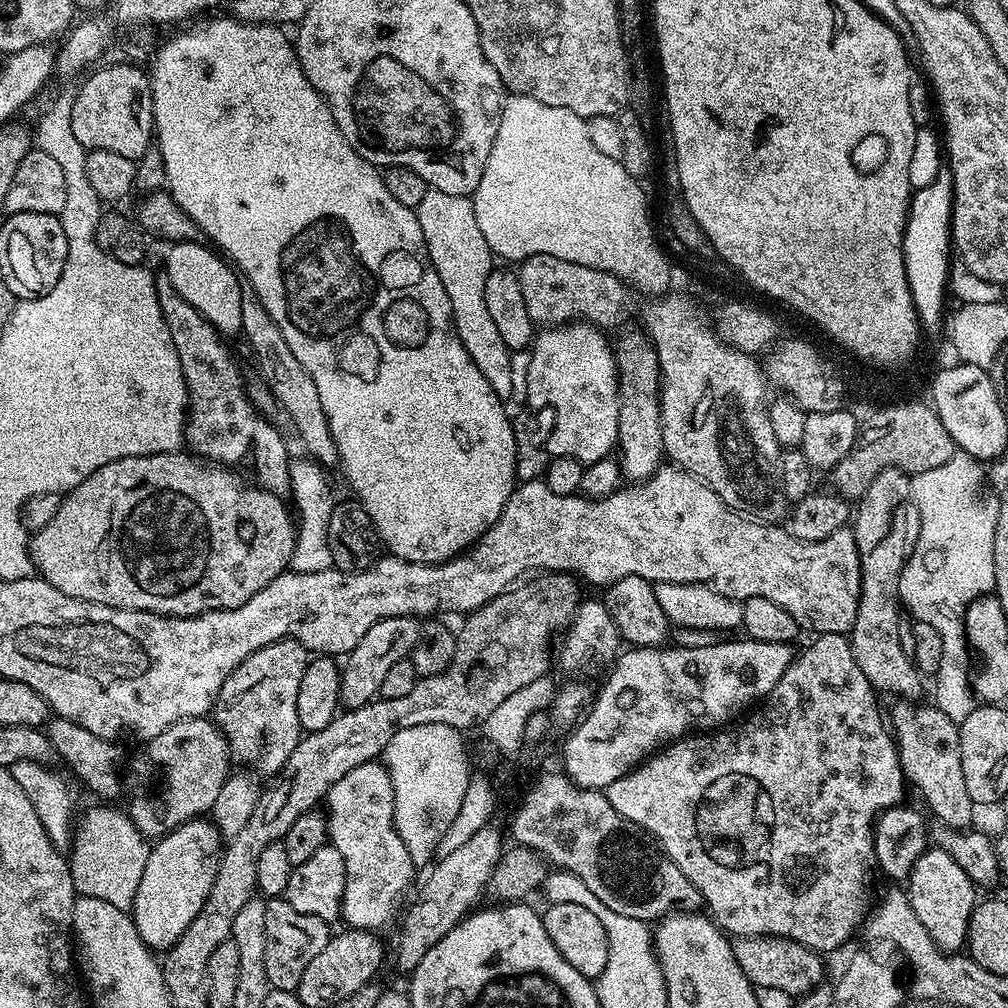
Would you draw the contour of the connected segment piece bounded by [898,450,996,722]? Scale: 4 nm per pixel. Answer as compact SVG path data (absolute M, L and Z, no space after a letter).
M960 450L949 455L942 466L924 472L924 536L917 534L916 544L904 564L898 597L913 621L921 620L934 626L942 638L942 666L934 677L934 704L957 722L964 720L974 707L973 677L970 672L968 674L970 645L964 634L964 611L973 600L991 593L996 587L996 509L976 505L980 468L974 457Z

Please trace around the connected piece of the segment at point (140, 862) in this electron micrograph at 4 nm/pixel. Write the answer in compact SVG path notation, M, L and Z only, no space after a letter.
M98 804L85 814L81 824L79 821L72 840L69 867L77 895L100 898L118 909L129 911L151 849L131 817L112 807Z

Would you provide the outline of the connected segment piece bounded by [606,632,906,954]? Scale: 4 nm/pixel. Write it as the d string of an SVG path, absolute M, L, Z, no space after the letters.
M826 632L817 635L815 639L801 656L799 653L793 659L792 665L782 674L772 693L764 697L755 709L757 712L745 724L740 724L737 728L729 727L727 730L712 730L704 734L708 736L688 734L679 740L673 740L671 744L637 764L625 776L608 785L606 795L610 806L614 806L614 810L622 814L622 818L643 830L652 840L656 839L664 847L663 855L674 866L678 866L678 870L682 870L682 874L686 874L686 878L690 878L694 886L698 886L700 899L706 908L708 904L707 911L711 919L729 937L780 936L784 940L793 940L812 948L815 952L827 954L842 947L861 923L860 899L864 896L864 879L868 876L868 867L871 869L874 864L874 821L881 812L896 807L905 799L906 777L900 766L900 754L893 733L889 729L887 732L880 721L874 689L866 674L862 674L852 653L851 639L839 632Z

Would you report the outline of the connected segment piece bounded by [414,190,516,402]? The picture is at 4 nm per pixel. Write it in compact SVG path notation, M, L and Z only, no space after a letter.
M428 190L414 211L418 226L422 226L430 262L434 270L438 270L438 278L442 278L446 298L450 298L452 325L456 328L456 336L466 348L466 354L470 354L474 366L478 366L478 370L482 372L482 378L486 378L486 382L490 384L490 390L494 390L500 400L511 401L516 380L512 377L512 368L508 363L511 362L513 353L506 342L502 342L486 306L486 278L494 267L494 253L486 242L486 234L482 234L482 229L478 227L471 196Z

